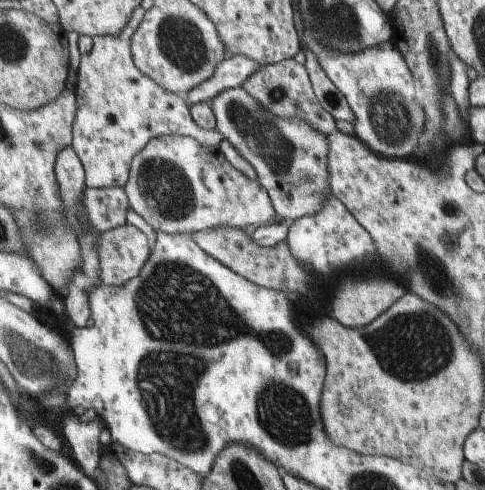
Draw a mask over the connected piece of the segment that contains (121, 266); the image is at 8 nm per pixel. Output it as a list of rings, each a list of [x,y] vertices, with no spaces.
[[[123,224],[113,231],[99,232],[97,277],[101,279],[101,284],[123,285],[125,281],[139,275],[149,251],[149,240],[131,224]]]

